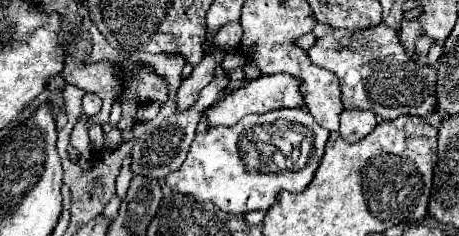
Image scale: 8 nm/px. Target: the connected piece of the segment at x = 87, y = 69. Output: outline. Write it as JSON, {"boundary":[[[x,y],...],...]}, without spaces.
{"boundary":[[[66,58],[66,66],[62,70],[62,76],[66,82],[80,86],[86,92],[96,92],[102,100],[104,106],[102,110],[88,118],[88,126],[92,124],[106,124],[108,114],[112,108],[112,100],[120,90],[120,80],[116,76],[116,66],[114,62],[98,62],[98,64],[78,64],[74,58]]]}

